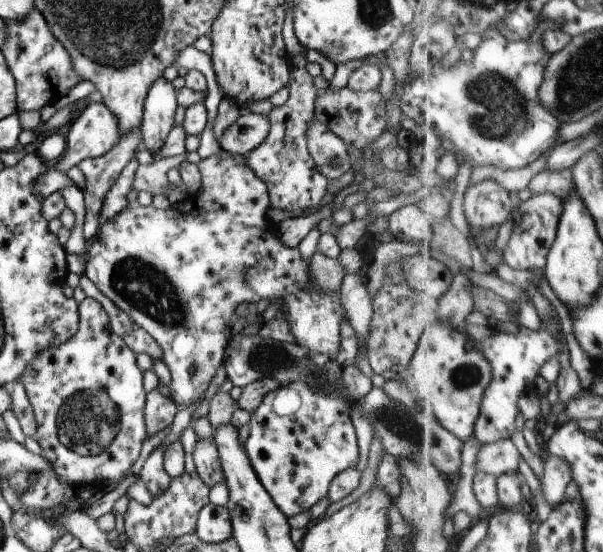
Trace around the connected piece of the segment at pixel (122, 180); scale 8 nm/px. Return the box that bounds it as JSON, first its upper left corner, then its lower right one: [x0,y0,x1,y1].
[100,155,140,225]

